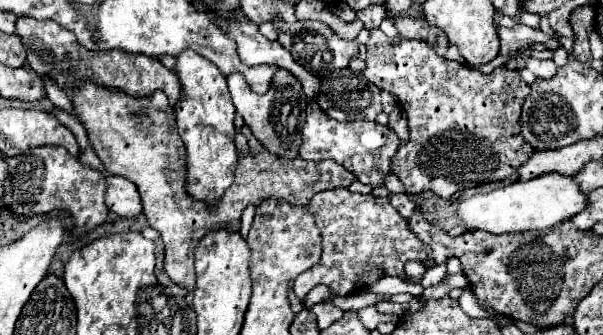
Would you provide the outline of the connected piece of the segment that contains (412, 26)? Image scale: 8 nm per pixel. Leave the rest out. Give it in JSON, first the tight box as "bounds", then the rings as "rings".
{"bounds":[395,16,449,54],"rings":[[[399,16],[399,18],[395,18],[395,28],[403,38],[411,38],[411,40],[417,38],[417,40],[425,40],[425,42],[433,44],[439,54],[445,54],[449,48],[447,36],[443,36],[443,32],[439,32],[439,28],[429,26],[425,18]]]}

